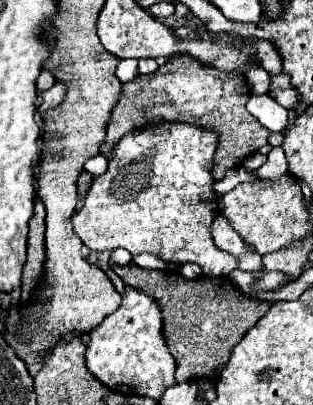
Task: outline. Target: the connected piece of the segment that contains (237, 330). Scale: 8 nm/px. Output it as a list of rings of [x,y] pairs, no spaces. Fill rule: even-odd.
[[[135,263],[127,267],[113,265],[113,271],[125,285],[135,285],[145,293],[151,293],[159,301],[165,319],[165,337],[177,361],[175,379],[183,381],[217,381],[221,369],[227,365],[233,347],[245,337],[245,333],[273,307],[275,301],[261,301],[243,295],[235,283],[227,277],[211,281],[209,277],[197,277],[193,281],[173,271],[143,269]]]

